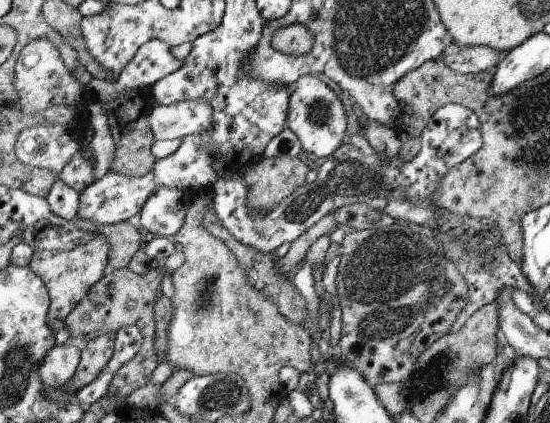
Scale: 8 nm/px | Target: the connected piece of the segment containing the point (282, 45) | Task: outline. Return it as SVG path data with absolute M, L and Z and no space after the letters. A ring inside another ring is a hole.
M296 23L274 32L270 44L274 49L295 57L310 52L314 44L314 35L308 27Z

